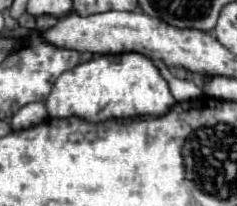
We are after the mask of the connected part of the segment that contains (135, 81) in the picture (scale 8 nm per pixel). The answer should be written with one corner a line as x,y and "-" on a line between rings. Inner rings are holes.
137,52
101,54
73,70
63,72
45,102
51,118
79,116
89,122
101,122
107,118
133,118
133,116
163,116
175,98
167,80
151,58

